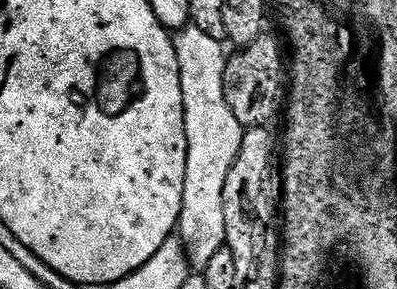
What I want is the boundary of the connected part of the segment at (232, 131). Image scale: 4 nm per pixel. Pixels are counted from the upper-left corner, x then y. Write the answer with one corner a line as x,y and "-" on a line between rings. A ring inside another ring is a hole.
189,24
174,35
183,93
184,128
187,132
187,176
184,178
183,208
179,237
193,272
203,272
215,254
226,247
223,188
238,158
245,128
239,124
225,101
223,76
227,56
218,39

